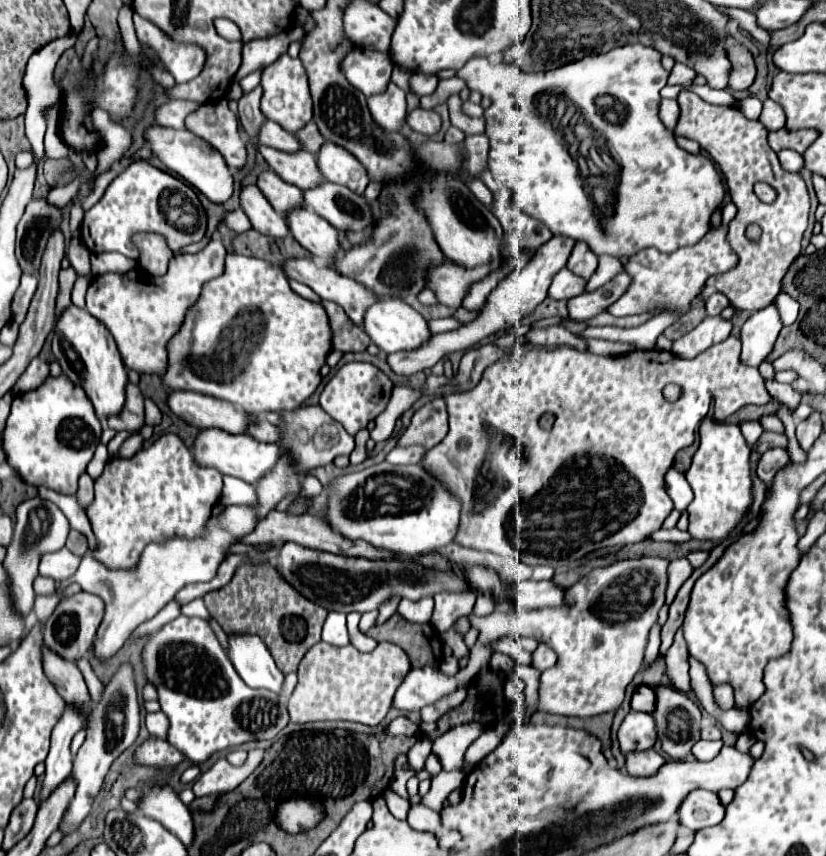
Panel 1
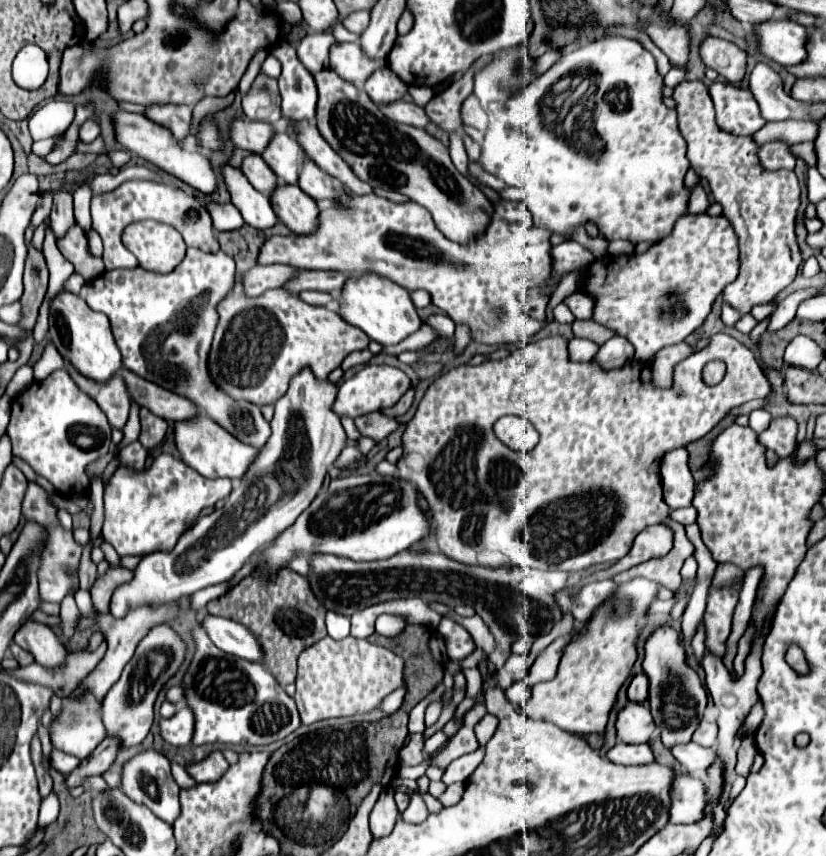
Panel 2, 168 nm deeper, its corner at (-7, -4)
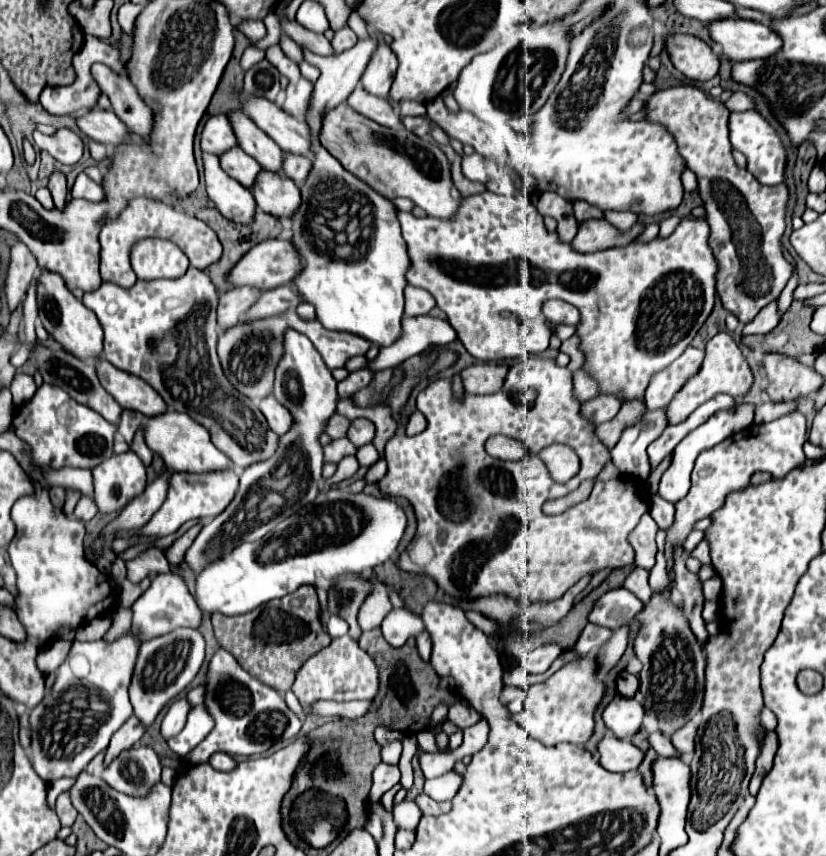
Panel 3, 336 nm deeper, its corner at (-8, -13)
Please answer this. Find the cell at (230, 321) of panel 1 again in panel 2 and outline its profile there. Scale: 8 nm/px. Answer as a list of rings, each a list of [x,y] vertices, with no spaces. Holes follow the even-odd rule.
[[[237,275],[233,293],[217,307],[219,325],[209,357],[213,381],[231,397],[253,401],[259,407],[275,403],[289,387],[289,377],[297,369],[307,365],[315,377],[327,379],[349,353],[367,349],[369,337],[361,329],[345,323],[337,311],[307,305],[283,289],[265,291],[261,297],[245,297],[239,279],[241,275]]]

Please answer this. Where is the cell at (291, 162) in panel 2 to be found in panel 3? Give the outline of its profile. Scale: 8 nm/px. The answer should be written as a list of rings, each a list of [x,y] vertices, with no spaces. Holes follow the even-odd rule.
[[[232,112],[228,118],[234,126],[240,148],[246,154],[250,154],[252,158],[256,158],[264,170],[280,174],[282,162],[284,162],[284,156],[286,156],[284,150],[266,132],[262,132],[254,124],[254,120],[250,116],[246,116],[244,112]]]

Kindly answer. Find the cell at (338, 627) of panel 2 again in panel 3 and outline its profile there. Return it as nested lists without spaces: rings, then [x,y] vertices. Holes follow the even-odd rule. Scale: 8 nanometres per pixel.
[[[332,616],[332,618],[328,620],[328,634],[330,634],[330,638],[344,636],[346,632],[348,632],[348,626],[346,626],[346,622],[344,622],[342,618],[338,618],[338,616]]]

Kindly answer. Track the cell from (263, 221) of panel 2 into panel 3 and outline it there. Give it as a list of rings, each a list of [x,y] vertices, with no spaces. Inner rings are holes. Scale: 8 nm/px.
[[[204,154],[204,176],[210,200],[228,220],[238,224],[254,222],[256,214],[254,194],[222,170],[218,156]]]

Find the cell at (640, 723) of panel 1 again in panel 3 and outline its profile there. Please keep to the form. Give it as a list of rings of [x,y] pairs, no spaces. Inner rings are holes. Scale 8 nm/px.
[[[620,698],[620,700],[612,700],[602,714],[606,728],[622,740],[630,740],[634,738],[640,728],[642,728],[642,720],[644,720],[644,708],[640,702],[636,702],[634,698]]]

